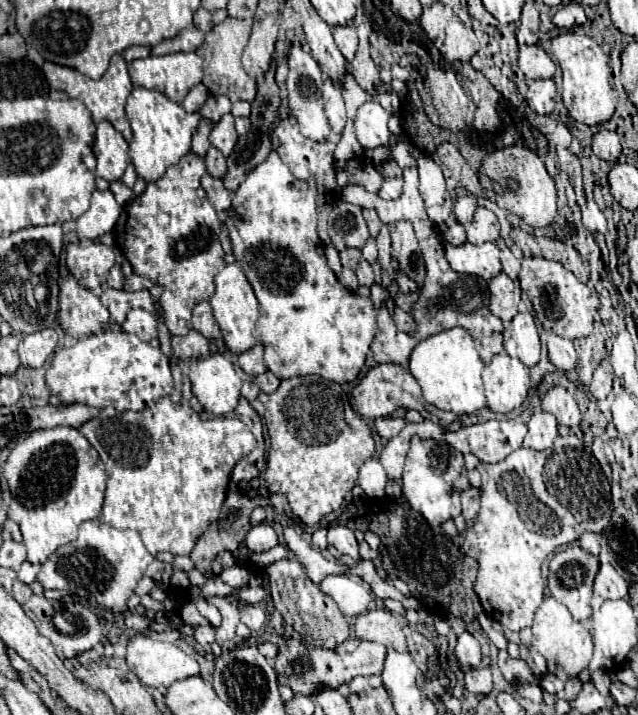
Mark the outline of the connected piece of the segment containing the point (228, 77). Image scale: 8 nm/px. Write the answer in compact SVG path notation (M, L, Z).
M229 11L227 13L229 17L225 21L221 21L219 25L215 25L209 33L205 33L205 43L196 50L196 53L204 60L202 83L212 95L227 95L231 101L241 101L241 99L253 101L255 91L257 91L255 79L251 75L247 75L241 65L241 53L247 45L251 25L241 19L231 19Z

